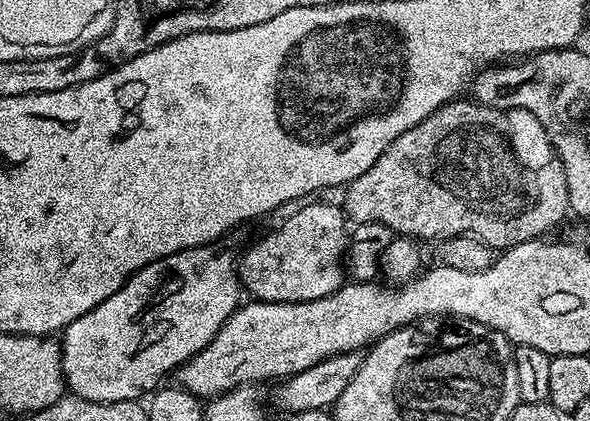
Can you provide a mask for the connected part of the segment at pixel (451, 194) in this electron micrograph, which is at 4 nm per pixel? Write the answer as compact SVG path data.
M473 99L462 100L441 105L428 119L404 131L364 175L345 186L344 212L351 222L362 224L353 226L353 240L347 244L344 258L355 282L370 283L377 278L382 252L392 234L435 243L469 235L479 237L492 250L505 251L549 234L549 229L568 217L568 179L564 179L564 167L544 127L540 127L540 119L523 109L493 109Z

